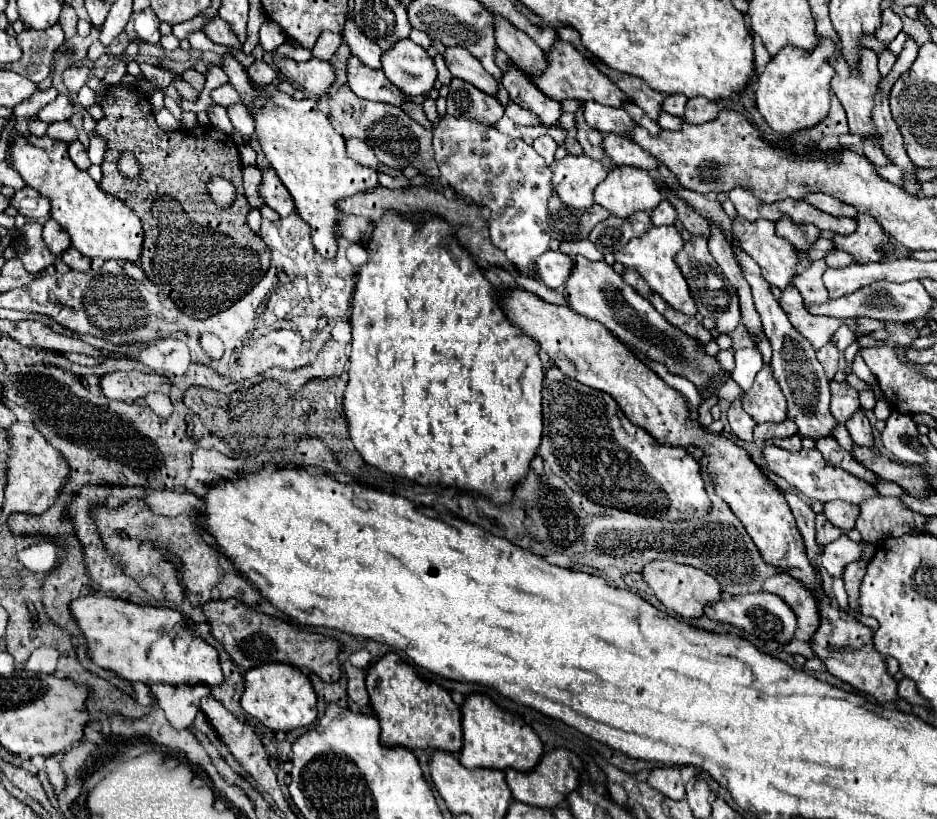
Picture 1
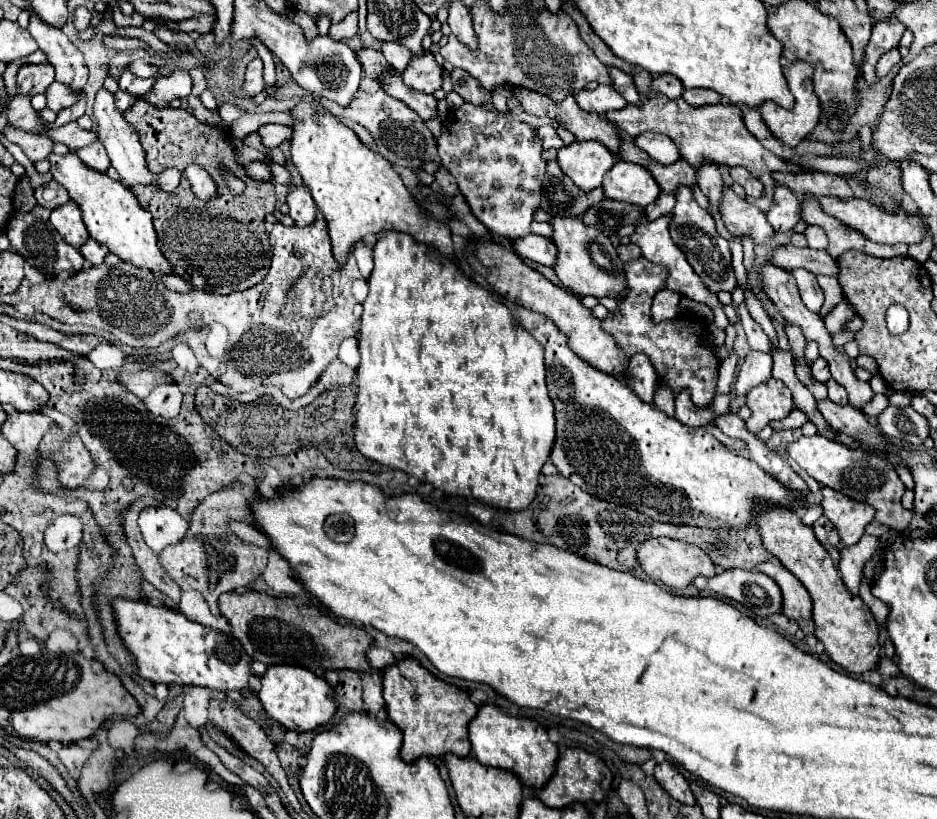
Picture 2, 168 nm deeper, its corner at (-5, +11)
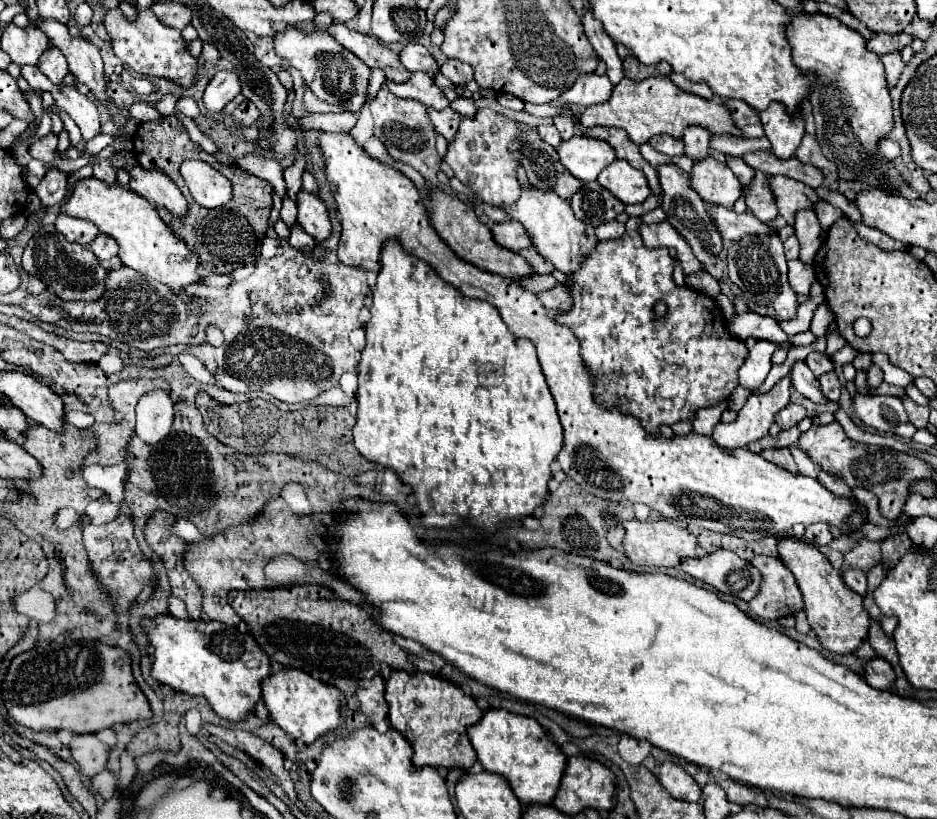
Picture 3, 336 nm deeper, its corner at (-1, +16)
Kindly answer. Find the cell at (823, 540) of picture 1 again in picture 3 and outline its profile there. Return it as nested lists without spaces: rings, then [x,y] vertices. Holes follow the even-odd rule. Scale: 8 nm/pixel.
[[[812,524],[812,528],[806,528],[804,538],[806,538],[810,544],[814,544],[814,546],[824,546],[824,544],[828,544],[834,536],[832,536],[830,528],[824,528],[824,524]]]

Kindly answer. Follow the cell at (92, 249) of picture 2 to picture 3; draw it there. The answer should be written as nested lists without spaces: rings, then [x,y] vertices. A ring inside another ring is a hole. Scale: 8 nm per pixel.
[[[98,234],[96,240],[90,244],[90,250],[98,256],[98,260],[110,260],[118,254],[118,242],[108,234]]]

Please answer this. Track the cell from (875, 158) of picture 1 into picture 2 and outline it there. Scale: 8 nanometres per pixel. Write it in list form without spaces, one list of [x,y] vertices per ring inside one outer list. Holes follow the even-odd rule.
[[[888,17],[884,21],[878,21],[874,25],[874,31],[872,31],[872,39],[868,43],[868,49],[866,49],[866,57],[864,57],[864,65],[862,65],[862,71],[864,71],[864,79],[868,81],[868,85],[872,87],[876,80],[875,65],[876,61],[880,59],[880,55],[892,47],[898,47],[898,41],[904,33],[904,25],[896,19],[896,17]]]

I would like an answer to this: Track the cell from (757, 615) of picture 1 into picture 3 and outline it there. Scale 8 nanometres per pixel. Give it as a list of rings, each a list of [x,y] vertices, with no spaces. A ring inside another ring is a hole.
[[[718,550],[700,558],[684,558],[680,568],[692,578],[746,602],[752,600],[760,588],[760,572],[730,550]]]

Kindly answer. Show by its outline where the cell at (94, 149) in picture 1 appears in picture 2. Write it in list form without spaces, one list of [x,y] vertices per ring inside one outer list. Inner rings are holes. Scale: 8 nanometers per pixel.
[[[100,89],[96,93],[96,99],[94,99],[94,121],[96,121],[96,135],[98,135],[98,141],[104,145],[108,157],[110,157],[110,163],[114,165],[114,169],[120,173],[122,181],[132,187],[132,185],[140,185],[140,183],[158,183],[164,191],[172,191],[176,189],[176,185],[180,183],[180,177],[182,173],[178,169],[170,169],[170,171],[164,171],[162,175],[150,175],[150,171],[146,169],[146,159],[144,159],[144,149],[136,137],[136,131],[124,121],[122,113],[116,109],[114,105],[114,97],[112,93]]]

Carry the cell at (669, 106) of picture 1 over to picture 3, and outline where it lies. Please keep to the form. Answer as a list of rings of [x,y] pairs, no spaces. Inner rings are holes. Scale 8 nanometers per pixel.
[[[628,56],[624,60],[624,76],[630,78],[630,80],[646,80],[648,76],[658,76],[658,74],[670,74],[667,72],[671,69],[671,66],[667,62],[661,62],[656,66],[646,66],[642,64],[638,58],[634,56]]]

